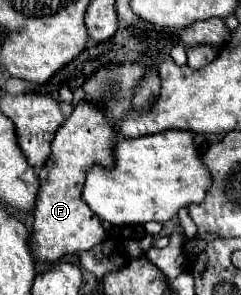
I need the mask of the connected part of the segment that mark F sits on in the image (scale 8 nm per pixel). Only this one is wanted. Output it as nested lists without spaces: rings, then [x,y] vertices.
[[[79,102],[73,114],[57,130],[51,142],[51,154],[39,172],[39,190],[33,210],[35,222],[33,234],[29,236],[35,262],[55,262],[61,256],[91,250],[107,238],[101,220],[81,200],[81,188],[85,174],[93,164],[113,164],[113,154],[109,154],[109,150],[115,146],[115,136],[113,126],[105,120],[101,110],[89,106],[89,102]]]

